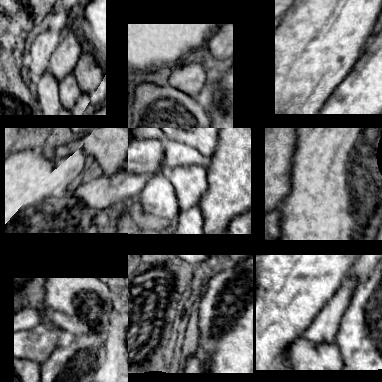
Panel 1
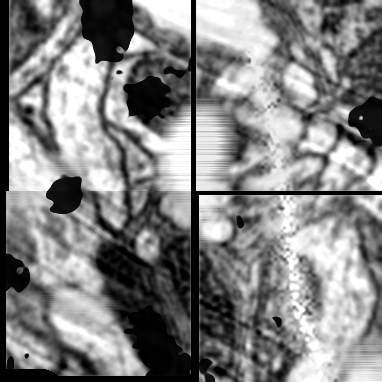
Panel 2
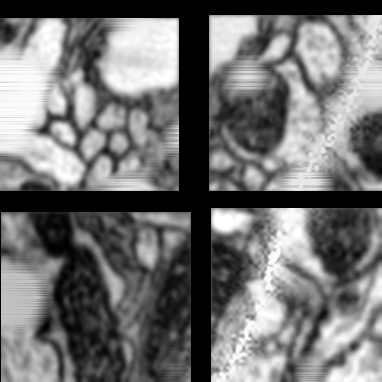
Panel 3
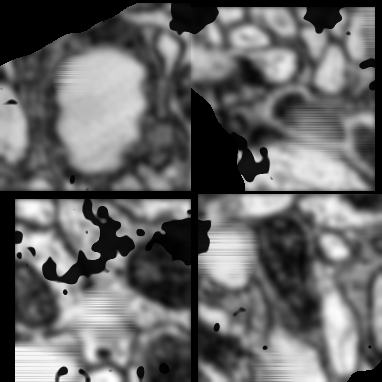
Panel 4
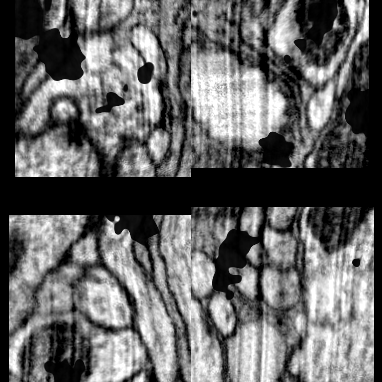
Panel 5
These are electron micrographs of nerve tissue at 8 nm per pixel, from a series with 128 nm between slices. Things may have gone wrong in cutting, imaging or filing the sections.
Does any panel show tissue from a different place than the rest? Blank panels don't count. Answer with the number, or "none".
none

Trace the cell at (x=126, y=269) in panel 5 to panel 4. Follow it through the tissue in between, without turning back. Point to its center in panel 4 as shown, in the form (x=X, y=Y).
(x=341, y=325)

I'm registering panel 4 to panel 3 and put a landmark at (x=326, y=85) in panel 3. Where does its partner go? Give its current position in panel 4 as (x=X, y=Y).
(x=66, y=237)

